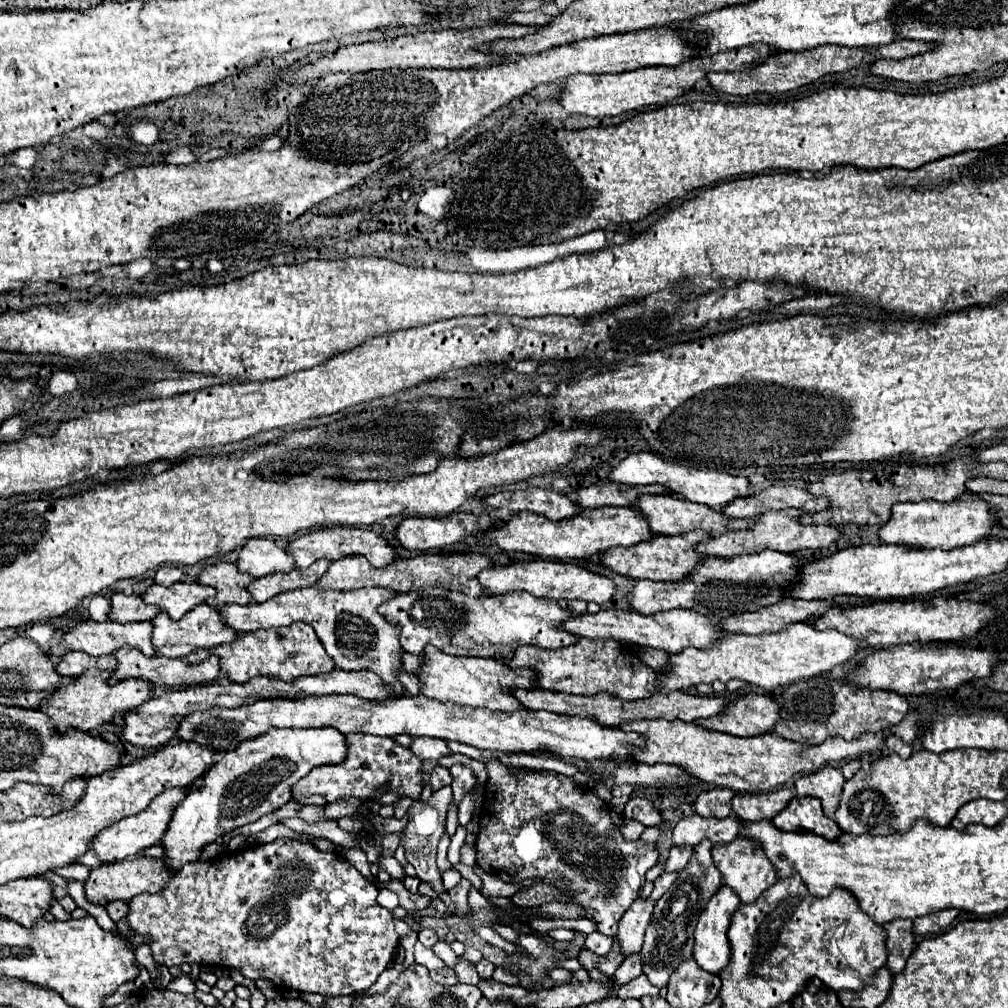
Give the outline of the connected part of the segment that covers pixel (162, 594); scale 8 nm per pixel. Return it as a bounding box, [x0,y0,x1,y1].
[142,583,216,621]

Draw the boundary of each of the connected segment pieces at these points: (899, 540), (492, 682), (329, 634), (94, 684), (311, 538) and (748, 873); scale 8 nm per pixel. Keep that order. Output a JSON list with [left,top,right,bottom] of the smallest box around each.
[[880,499,998,549],[420,645,536,711],[220,587,406,695],[40,669,154,731],[286,527,396,569],[712,837,776,905]]

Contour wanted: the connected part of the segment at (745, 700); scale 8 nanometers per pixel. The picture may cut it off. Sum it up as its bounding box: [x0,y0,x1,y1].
[696,693,780,737]

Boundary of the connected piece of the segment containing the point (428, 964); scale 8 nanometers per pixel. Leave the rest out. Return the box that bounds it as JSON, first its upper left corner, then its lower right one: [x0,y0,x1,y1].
[414,941,445,971]

